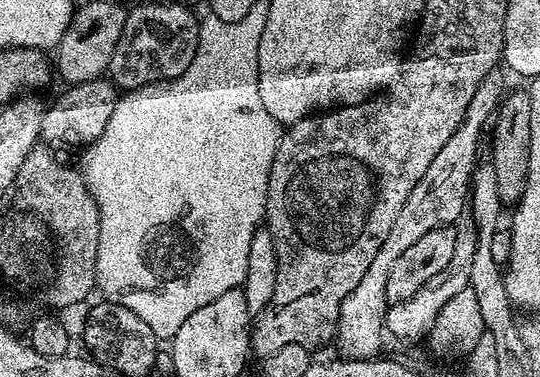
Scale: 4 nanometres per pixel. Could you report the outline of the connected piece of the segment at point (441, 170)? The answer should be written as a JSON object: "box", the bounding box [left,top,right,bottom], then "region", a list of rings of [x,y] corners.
{"box":[335,68,506,359],"region":[[[499,68],[492,69],[485,78],[478,83],[477,91],[473,94],[472,101],[465,112],[461,126],[453,132],[448,142],[441,146],[421,181],[417,182],[401,211],[389,230],[388,237],[381,244],[365,275],[357,284],[355,290],[351,291],[339,311],[339,321],[336,324],[335,344],[339,346],[342,357],[346,359],[369,359],[376,357],[382,350],[381,344],[385,341],[383,330],[384,316],[389,307],[385,298],[386,283],[389,282],[390,271],[393,265],[409,250],[410,246],[418,241],[429,231],[442,227],[454,225],[462,212],[467,208],[470,193],[471,173],[474,172],[479,162],[479,142],[481,140],[481,129],[490,123],[492,115],[498,111],[498,107],[506,93],[504,71]]]}

